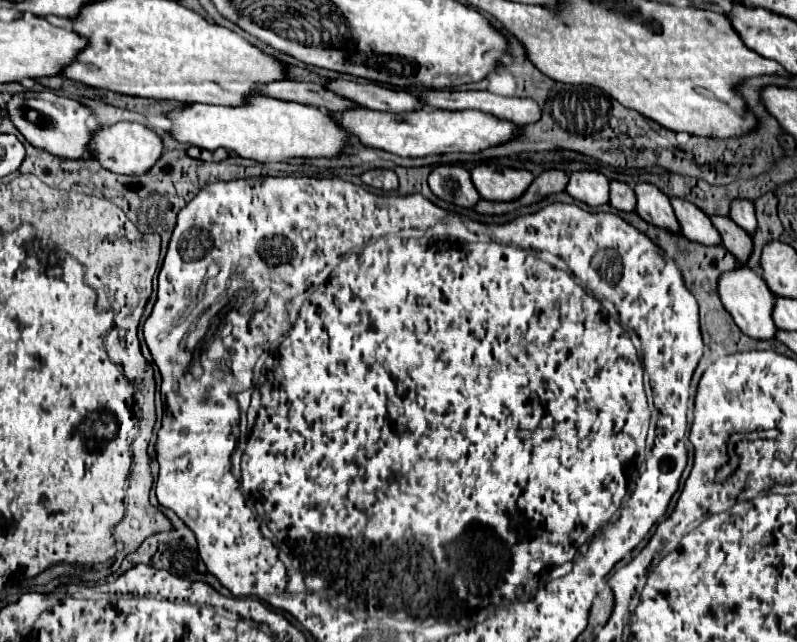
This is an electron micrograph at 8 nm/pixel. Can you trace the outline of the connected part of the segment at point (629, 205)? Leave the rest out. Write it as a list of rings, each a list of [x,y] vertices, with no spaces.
[[[610,182],[610,204],[622,212],[636,212],[636,194],[628,184]]]

